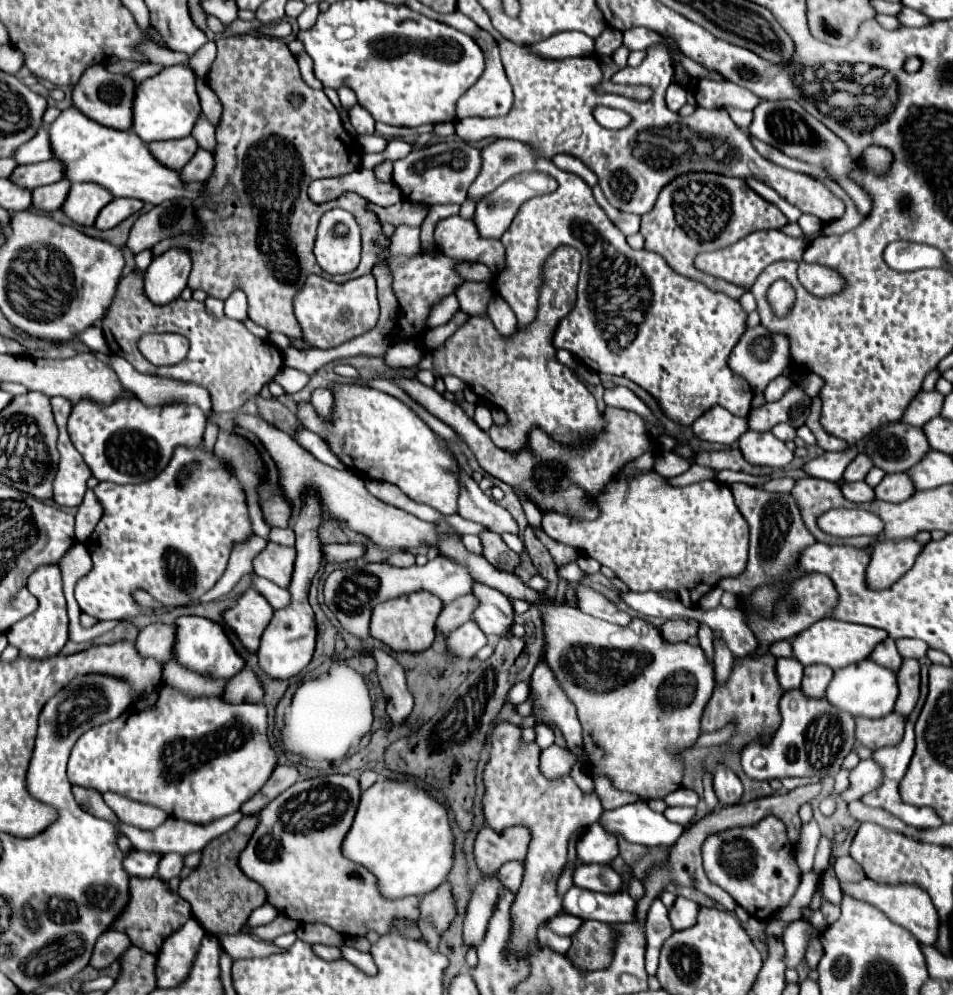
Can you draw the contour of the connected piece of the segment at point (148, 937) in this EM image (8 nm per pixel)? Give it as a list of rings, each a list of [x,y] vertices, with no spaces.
[[[131,877],[131,901],[127,905],[127,911],[123,911],[123,915],[113,923],[111,929],[125,931],[133,939],[131,943],[135,947],[149,953],[157,953],[163,939],[167,939],[175,929],[185,925],[189,917],[191,917],[189,903],[183,897],[179,897],[179,893],[173,893],[163,879]]]

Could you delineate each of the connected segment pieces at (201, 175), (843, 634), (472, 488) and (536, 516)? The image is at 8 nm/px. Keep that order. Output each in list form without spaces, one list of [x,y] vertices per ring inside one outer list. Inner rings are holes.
[[[199,149],[195,157],[181,169],[181,175],[183,179],[189,179],[189,181],[203,181],[213,175],[213,167],[215,167],[213,155],[205,149]]]
[[[819,619],[815,621],[811,627],[807,627],[805,631],[801,631],[801,635],[797,635],[791,645],[793,645],[793,655],[797,661],[801,661],[803,665],[813,665],[813,663],[823,663],[829,665],[833,671],[847,667],[851,663],[863,661],[871,655],[871,651],[885,641],[889,635],[883,629],[875,629],[875,627],[867,627],[867,625],[855,625],[855,623],[845,623],[845,621],[837,621],[837,619]]]
[[[463,471],[463,479],[461,479],[457,513],[463,519],[485,525],[493,533],[519,535],[519,527],[515,523],[515,519],[511,517],[511,513],[507,509],[503,509],[501,505],[497,505],[493,499],[489,499],[465,471]]]
[[[513,488],[513,490],[522,504],[529,525],[533,527],[541,527],[542,517],[540,511],[532,502],[526,500],[523,497],[522,492],[519,488]]]

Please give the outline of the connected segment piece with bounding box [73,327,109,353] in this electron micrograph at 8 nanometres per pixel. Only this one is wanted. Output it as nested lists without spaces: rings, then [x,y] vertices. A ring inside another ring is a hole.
[[[87,327],[85,331],[81,331],[79,335],[73,337],[73,341],[81,341],[83,345],[87,345],[91,351],[101,351],[101,353],[109,353],[109,347],[103,339],[103,331],[99,327]]]

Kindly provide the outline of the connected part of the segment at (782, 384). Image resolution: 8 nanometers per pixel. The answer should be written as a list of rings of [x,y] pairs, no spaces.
[[[779,375],[777,379],[773,379],[767,387],[765,387],[765,399],[767,401],[777,401],[783,397],[783,393],[793,385],[793,381],[789,381],[787,377]]]

